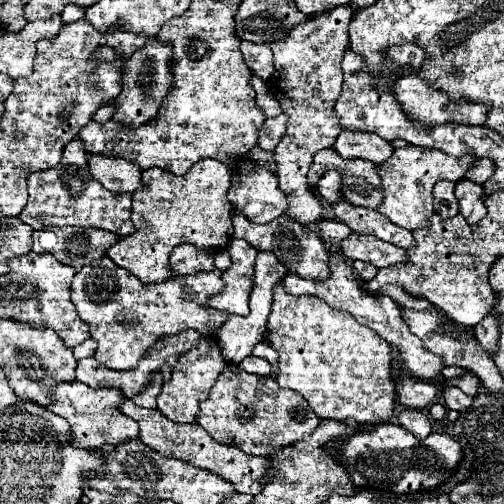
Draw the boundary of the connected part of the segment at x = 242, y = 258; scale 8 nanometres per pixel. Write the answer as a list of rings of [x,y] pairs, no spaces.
[[[230,240],[228,254],[232,258],[232,268],[228,268],[224,276],[224,290],[216,296],[208,298],[208,306],[220,310],[224,314],[248,316],[248,296],[252,290],[254,276],[254,260],[258,250],[252,248],[246,240]]]

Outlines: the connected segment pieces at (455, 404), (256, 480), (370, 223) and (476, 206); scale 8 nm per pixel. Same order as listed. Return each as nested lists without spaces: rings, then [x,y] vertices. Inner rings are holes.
[[[446,388],[442,392],[442,404],[444,404],[446,410],[460,412],[460,410],[464,410],[464,408],[468,408],[472,404],[472,398],[466,396],[460,388]]]
[[[128,398],[118,408],[120,408],[122,414],[126,414],[128,418],[138,422],[138,426],[140,426],[138,436],[142,438],[142,442],[146,446],[150,446],[152,450],[160,452],[166,458],[176,458],[176,460],[194,464],[196,468],[202,468],[202,470],[208,470],[208,472],[222,476],[222,480],[234,484],[236,492],[240,492],[240,494],[260,494],[264,484],[270,480],[268,470],[270,470],[272,464],[266,456],[250,456],[250,454],[244,454],[242,450],[236,450],[234,446],[218,444],[202,426],[198,426],[198,424],[176,424],[176,422],[168,420],[160,410],[142,408]]]
[[[346,200],[336,202],[332,208],[334,208],[338,220],[344,222],[348,228],[352,228],[352,232],[378,236],[380,240],[392,242],[392,244],[396,244],[396,246],[400,246],[404,250],[412,248],[412,244],[414,244],[414,236],[412,236],[410,230],[392,224],[386,216],[382,216],[376,210],[352,206]]]
[[[460,180],[456,184],[456,198],[460,204],[460,214],[470,222],[476,224],[478,220],[482,220],[486,216],[486,206],[484,206],[484,192],[482,186],[468,182],[468,180]]]

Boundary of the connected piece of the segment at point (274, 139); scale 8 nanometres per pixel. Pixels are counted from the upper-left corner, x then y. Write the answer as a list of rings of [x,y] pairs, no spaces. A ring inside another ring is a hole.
[[[280,114],[276,118],[266,118],[258,132],[258,146],[262,150],[274,150],[280,138],[284,136],[284,130],[286,130],[286,114]]]

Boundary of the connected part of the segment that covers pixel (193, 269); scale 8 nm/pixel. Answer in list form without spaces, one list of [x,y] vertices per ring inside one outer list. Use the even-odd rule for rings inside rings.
[[[182,244],[182,254],[170,256],[172,278],[196,274],[196,272],[212,272],[214,270],[214,254],[196,250],[192,244]]]

